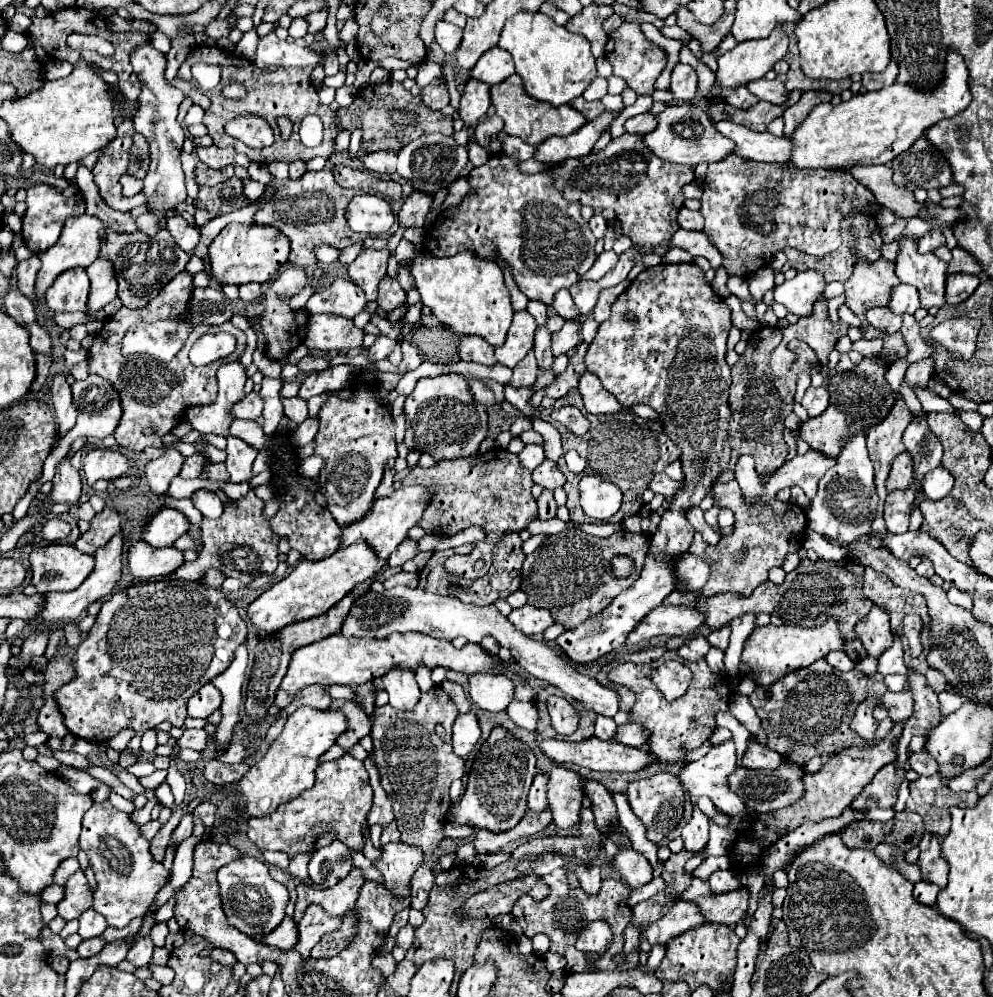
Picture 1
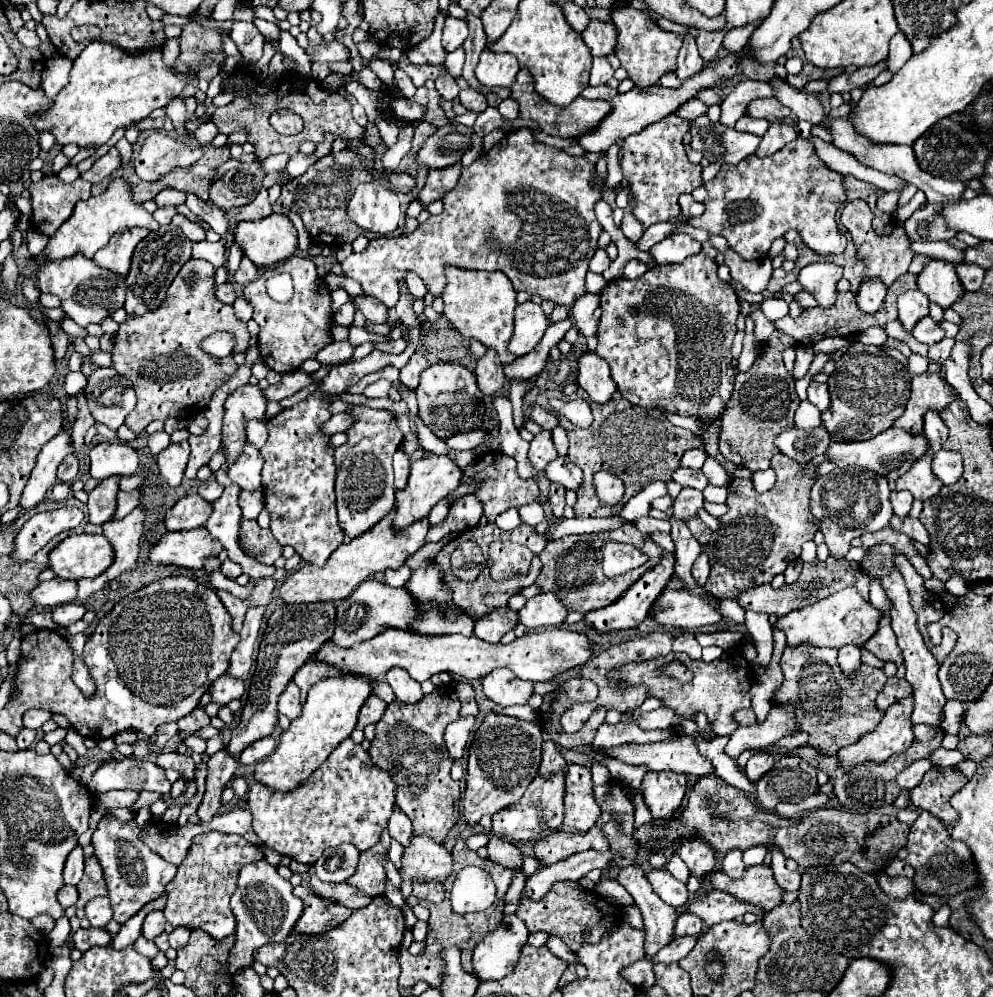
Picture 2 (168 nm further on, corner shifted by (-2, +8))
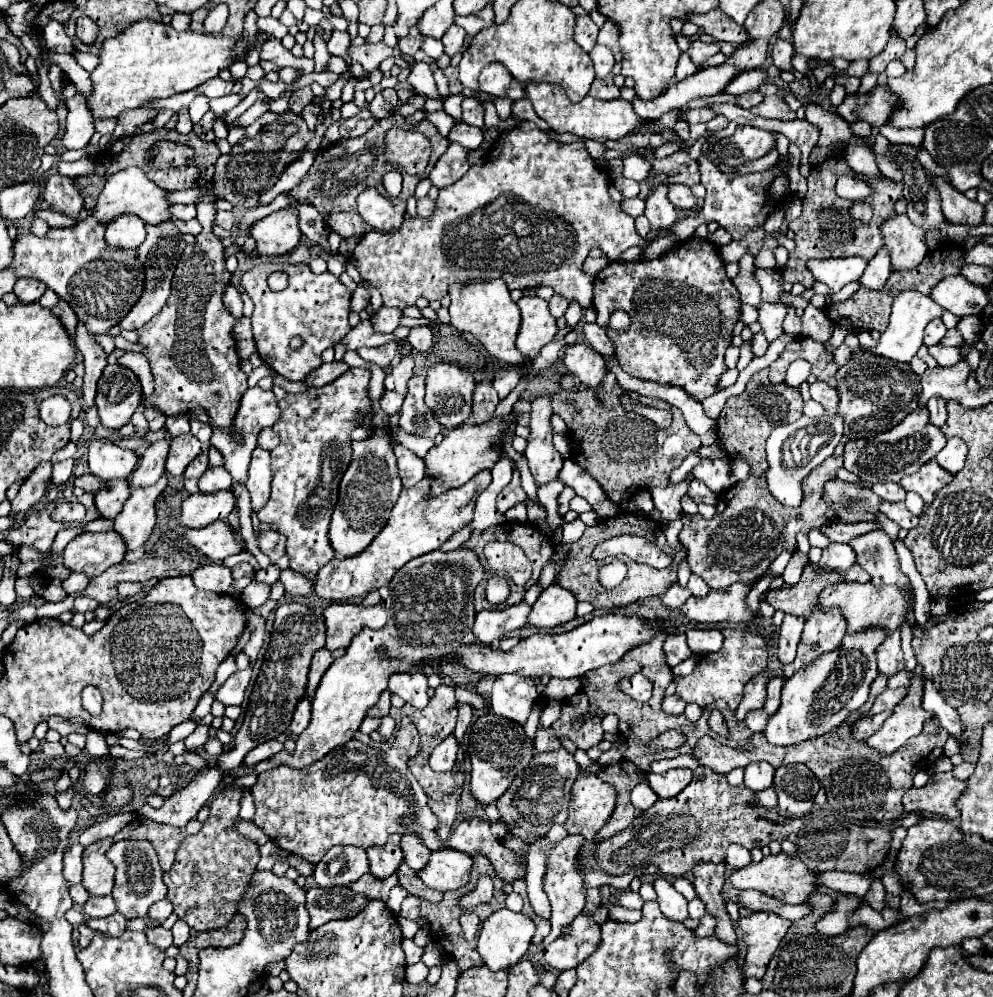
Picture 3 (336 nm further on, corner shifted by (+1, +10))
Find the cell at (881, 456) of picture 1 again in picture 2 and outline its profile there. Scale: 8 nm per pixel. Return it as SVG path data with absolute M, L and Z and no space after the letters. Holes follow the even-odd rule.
M923 374L911 380L911 396L903 416L895 420L893 428L903 428L909 434L923 432L923 414L927 410L943 410L957 396L943 382L941 374Z

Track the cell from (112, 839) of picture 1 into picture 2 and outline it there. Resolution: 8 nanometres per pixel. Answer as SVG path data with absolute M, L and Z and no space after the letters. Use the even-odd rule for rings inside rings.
M105 814L93 832L91 844L95 848L95 856L97 856L99 864L103 866L109 900L111 900L111 908L113 908L113 918L119 924L127 922L147 902L155 900L165 890L167 882L171 882L171 878L175 876L175 870L177 870L177 866L169 864L157 852L153 852L149 846L145 846L143 838L141 838L143 832L145 830L135 820L123 824L113 814Z

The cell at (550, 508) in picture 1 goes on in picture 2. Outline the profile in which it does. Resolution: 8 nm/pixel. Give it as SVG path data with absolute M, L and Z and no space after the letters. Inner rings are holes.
M551 484L551 490L549 490L549 502L551 502L553 516L563 518L563 508L565 508L565 488L559 486L559 484Z

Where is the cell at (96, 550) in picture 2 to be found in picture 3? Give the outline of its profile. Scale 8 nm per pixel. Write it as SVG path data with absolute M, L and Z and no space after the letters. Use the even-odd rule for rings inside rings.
M114 530L100 534L82 532L64 548L64 566L72 572L82 572L96 578L110 566L122 562L124 556L124 538Z

